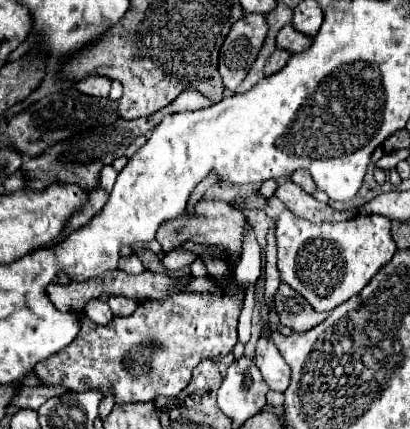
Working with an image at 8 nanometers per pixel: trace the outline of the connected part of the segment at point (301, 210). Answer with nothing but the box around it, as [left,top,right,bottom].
[276,181,358,223]

